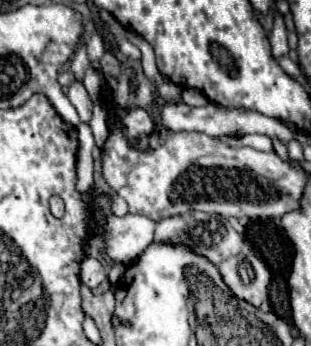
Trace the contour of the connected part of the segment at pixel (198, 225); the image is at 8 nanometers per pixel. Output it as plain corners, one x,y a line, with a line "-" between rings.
189,211
185,215
175,215
169,219
161,219
155,229
153,243
171,243
171,245
185,245
193,253
199,253
207,257
213,265
219,265
223,259
237,255
241,249
241,237
231,227
231,223
215,213
203,213
203,211

